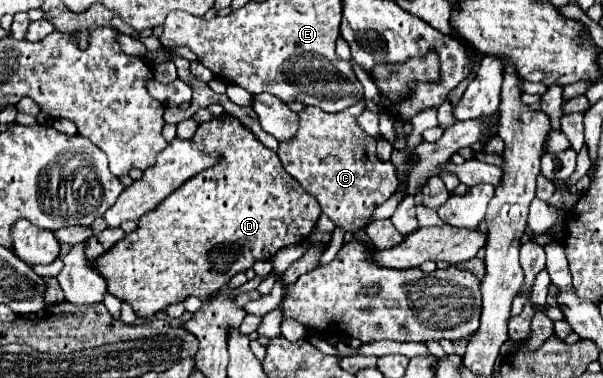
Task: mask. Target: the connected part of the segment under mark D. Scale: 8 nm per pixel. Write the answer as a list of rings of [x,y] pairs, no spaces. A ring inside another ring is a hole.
[[[229,116],[227,120],[203,122],[191,142],[195,142],[195,146],[219,150],[219,154],[223,154],[221,162],[187,180],[155,210],[147,212],[137,222],[135,232],[125,234],[125,238],[111,250],[91,262],[91,266],[105,278],[107,292],[121,302],[127,302],[139,318],[151,318],[169,304],[183,302],[189,296],[201,300],[213,296],[237,272],[249,270],[257,260],[271,260],[281,248],[309,238],[321,214],[319,204],[285,172],[279,156],[267,150],[237,118]]]

